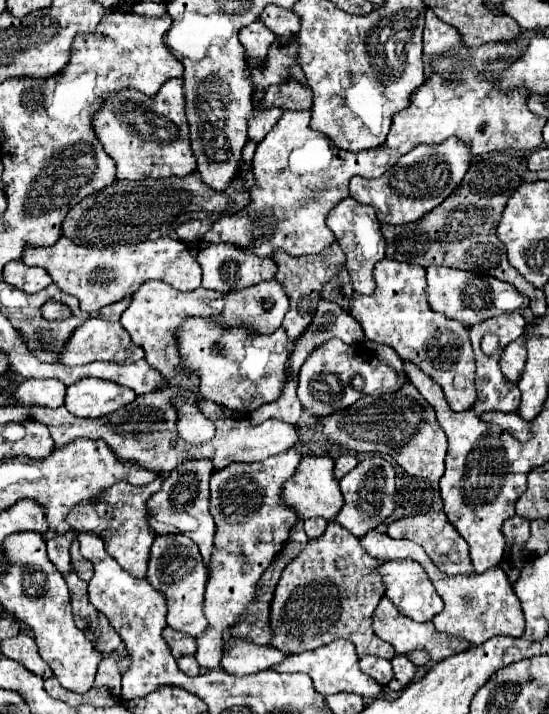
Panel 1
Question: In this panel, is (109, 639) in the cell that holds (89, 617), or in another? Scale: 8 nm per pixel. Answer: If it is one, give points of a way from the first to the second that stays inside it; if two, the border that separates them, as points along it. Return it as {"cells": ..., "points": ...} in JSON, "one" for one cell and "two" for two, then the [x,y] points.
{"cells":"one","points":[[100,627]]}

